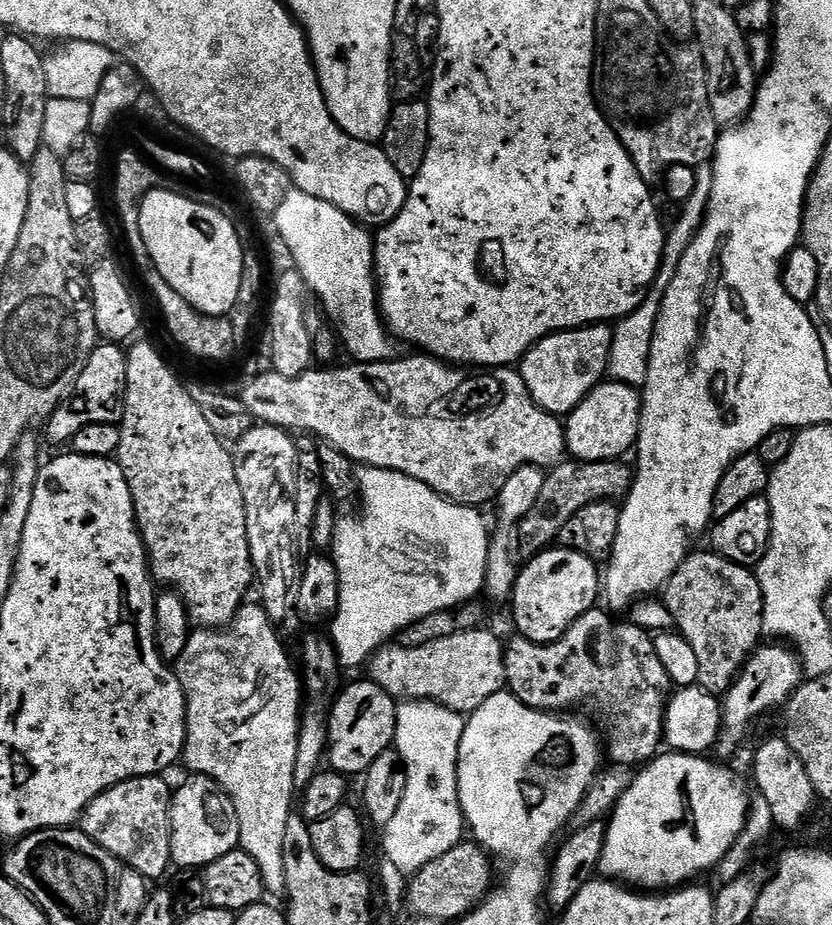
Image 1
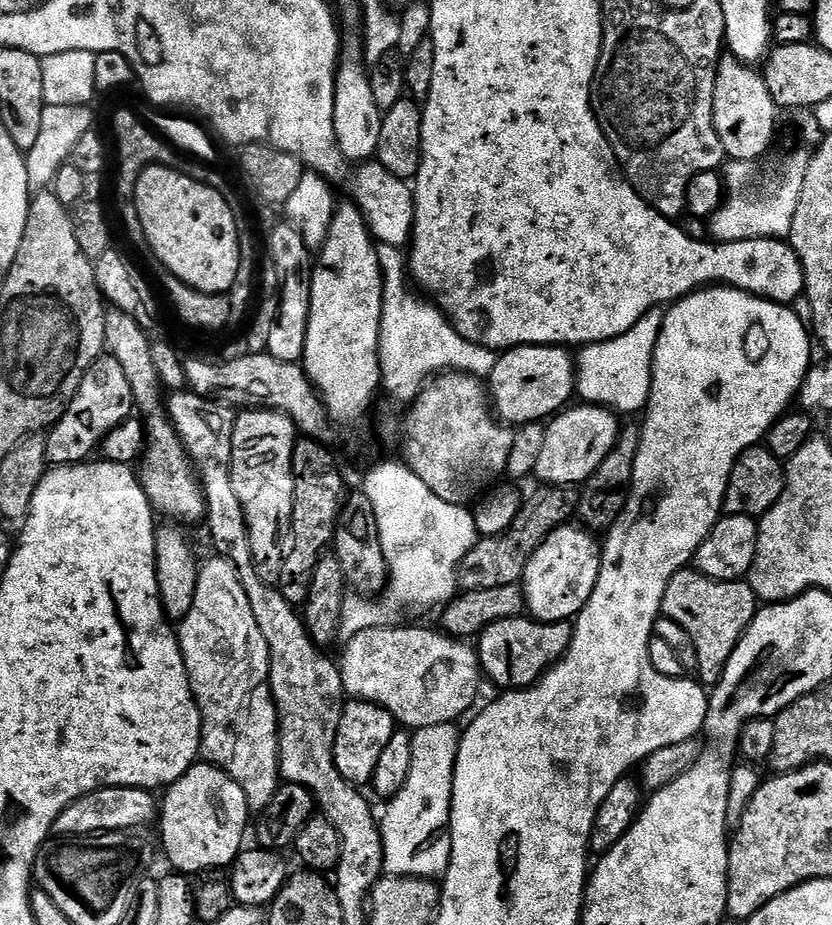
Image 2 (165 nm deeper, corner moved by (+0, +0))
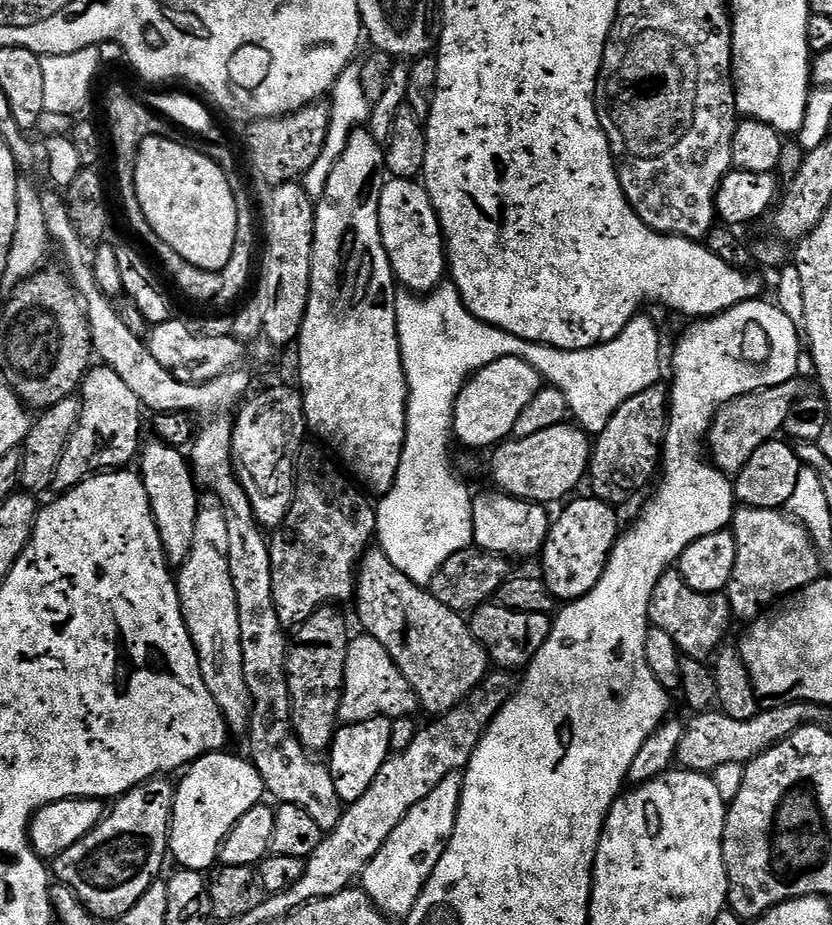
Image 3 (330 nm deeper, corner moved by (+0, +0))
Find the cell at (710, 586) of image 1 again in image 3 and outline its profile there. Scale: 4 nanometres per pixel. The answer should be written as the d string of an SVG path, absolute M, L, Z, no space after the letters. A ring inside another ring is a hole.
M669 570L662 574L650 598L648 618L651 627L666 630L680 647L684 656L695 660L711 661L720 651L728 636L728 627L734 624L732 606L727 595L718 592L690 590L679 571Z

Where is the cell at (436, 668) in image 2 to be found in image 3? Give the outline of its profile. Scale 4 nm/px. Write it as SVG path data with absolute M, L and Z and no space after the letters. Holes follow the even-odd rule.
M360 634L357 640L356 637L349 639L339 723L357 724L379 716L408 718L417 708L418 701L410 682L406 682L396 663L389 658L382 642L367 634Z

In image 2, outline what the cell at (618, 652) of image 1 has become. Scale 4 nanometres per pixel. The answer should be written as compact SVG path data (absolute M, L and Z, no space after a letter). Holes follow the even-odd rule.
M515 616L506 618L502 622L494 622L486 626L486 630L480 633L475 641L476 655L480 657L480 666L485 677L488 676L500 687L500 690L519 690L530 688L544 677L548 669L554 667L566 654L566 650L572 641L573 625L566 620L544 624L540 620L533 620L531 616Z

